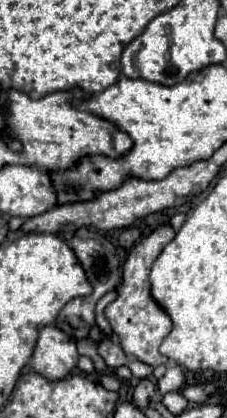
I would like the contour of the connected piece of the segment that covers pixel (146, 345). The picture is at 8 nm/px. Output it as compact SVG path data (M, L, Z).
M169 223L159 225L155 231L151 231L145 239L141 239L129 253L127 261L123 263L123 281L117 289L117 299L113 303L107 305L105 309L105 317L111 323L113 333L119 337L121 347L127 355L137 357L139 361L151 365L151 367L159 367L167 363L167 357L163 357L159 353L159 345L163 341L165 335L169 335L171 331L171 319L165 313L165 309L153 299L151 295L151 283L149 283L149 271L153 261L157 259L157 255L161 253L161 249L175 237L175 229Z

